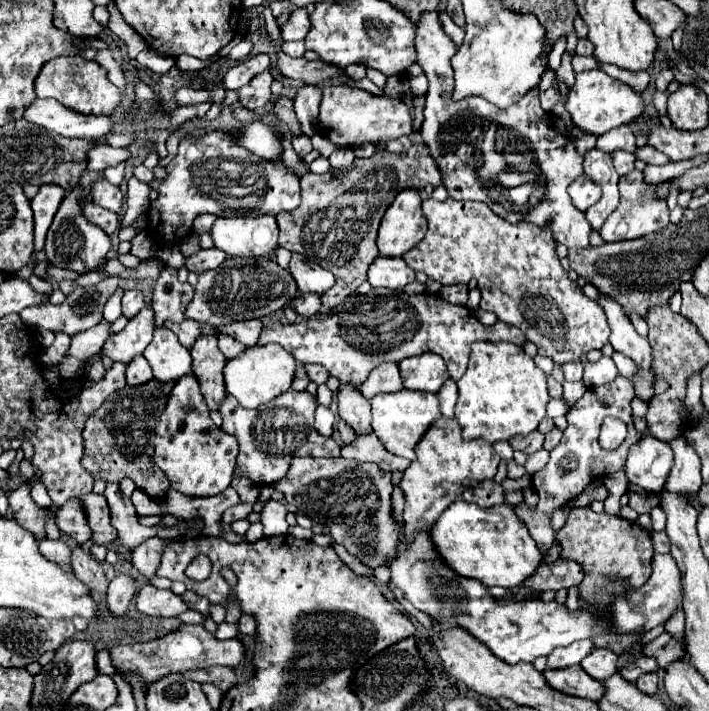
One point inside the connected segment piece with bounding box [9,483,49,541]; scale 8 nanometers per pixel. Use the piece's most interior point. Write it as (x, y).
(23, 509)

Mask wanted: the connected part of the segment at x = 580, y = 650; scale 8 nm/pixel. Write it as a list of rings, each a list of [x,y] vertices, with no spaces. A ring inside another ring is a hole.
[[[583,639],[583,641],[571,643],[567,647],[559,647],[547,657],[547,667],[549,669],[565,669],[565,667],[579,665],[583,661],[583,657],[587,657],[593,649],[595,649],[595,645],[591,639]]]

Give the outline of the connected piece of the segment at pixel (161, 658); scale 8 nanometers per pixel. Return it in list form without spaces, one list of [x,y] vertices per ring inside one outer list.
[[[179,625],[169,635],[155,639],[155,641],[133,643],[133,645],[115,645],[111,649],[111,659],[113,659],[113,665],[121,673],[135,671],[147,681],[147,685],[151,685],[157,679],[165,677],[167,673],[185,673],[189,669],[207,669],[213,665],[237,667],[245,661],[245,647],[237,637],[229,639],[229,641],[215,639],[213,633],[209,633],[203,625]]]

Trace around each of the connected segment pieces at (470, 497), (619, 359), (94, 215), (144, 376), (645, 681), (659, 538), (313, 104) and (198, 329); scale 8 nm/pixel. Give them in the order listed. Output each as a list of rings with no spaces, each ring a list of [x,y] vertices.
[[[493,479],[481,481],[479,485],[475,485],[475,487],[471,487],[471,489],[465,489],[461,497],[463,497],[465,501],[469,501],[469,503],[479,505],[479,507],[493,507],[493,505],[505,503],[503,487],[501,487],[499,483],[495,483]]]
[[[613,353],[611,359],[613,359],[613,363],[617,365],[617,369],[619,369],[621,375],[625,375],[627,379],[633,379],[633,375],[637,373],[637,365],[635,365],[629,357],[625,357],[625,355],[621,355],[621,353]]]
[[[91,201],[83,203],[83,215],[87,217],[87,221],[91,221],[93,225],[101,227],[107,235],[113,235],[119,229],[119,217],[113,211],[107,211]]]
[[[143,355],[135,357],[129,365],[127,365],[127,385],[143,385],[147,381],[153,379],[153,373],[151,373],[151,367],[147,363],[147,359]]]
[[[647,673],[647,675],[643,675],[643,677],[639,677],[637,679],[637,689],[639,691],[643,691],[645,695],[655,695],[657,693],[657,673]]]
[[[663,531],[663,533],[653,533],[651,539],[653,539],[653,549],[655,549],[655,553],[669,553],[669,541],[667,541],[665,531]]]
[[[317,85],[299,87],[295,97],[295,113],[301,123],[303,135],[307,137],[319,133],[319,129],[315,129],[315,117],[319,115],[319,101],[321,101],[321,89]]]
[[[185,319],[185,321],[179,323],[179,325],[177,325],[177,323],[169,323],[167,327],[179,337],[179,343],[181,343],[183,347],[187,347],[187,349],[191,349],[201,335],[217,335],[217,333],[215,333],[215,327],[203,325],[203,323],[191,321],[191,319]]]

